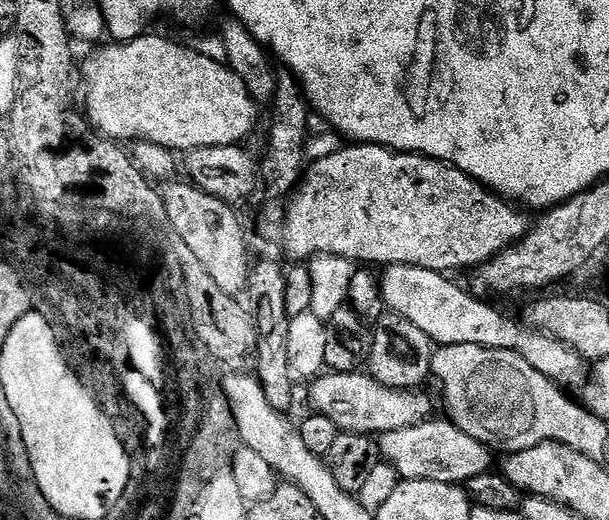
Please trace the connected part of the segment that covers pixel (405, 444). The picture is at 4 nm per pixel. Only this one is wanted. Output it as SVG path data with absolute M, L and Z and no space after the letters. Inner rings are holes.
M428 419L401 431L389 431L378 438L382 460L393 466L404 481L436 481L463 485L475 476L492 472L493 453L473 435L465 435L450 419Z

